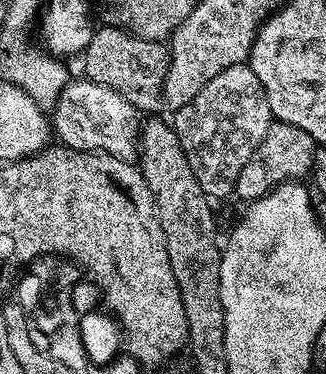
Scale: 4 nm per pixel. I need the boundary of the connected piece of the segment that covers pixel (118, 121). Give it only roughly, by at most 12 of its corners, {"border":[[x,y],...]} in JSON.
{"border":[[73,78],[51,124],[65,147],[135,160],[142,113]]}

